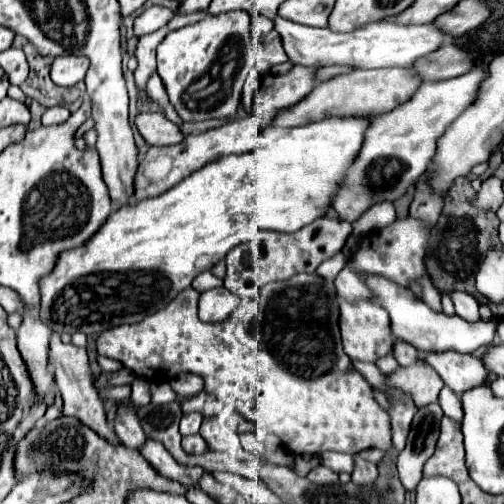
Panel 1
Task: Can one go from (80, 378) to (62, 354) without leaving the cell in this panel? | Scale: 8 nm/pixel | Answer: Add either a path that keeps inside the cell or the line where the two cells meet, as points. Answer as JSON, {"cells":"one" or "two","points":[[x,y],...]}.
{"cells":"one","points":[[74,366]]}

